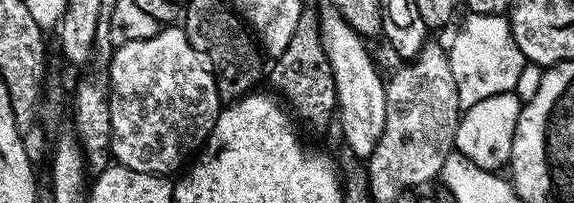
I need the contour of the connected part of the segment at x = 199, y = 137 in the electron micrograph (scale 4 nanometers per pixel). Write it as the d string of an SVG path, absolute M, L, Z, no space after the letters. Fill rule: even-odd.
M167 26L151 38L118 45L114 49L107 71L112 132L109 150L112 159L140 173L171 175L171 172L182 163L183 166L204 145L209 132L214 128L214 122L217 121L221 99L212 69L191 46L182 27Z

